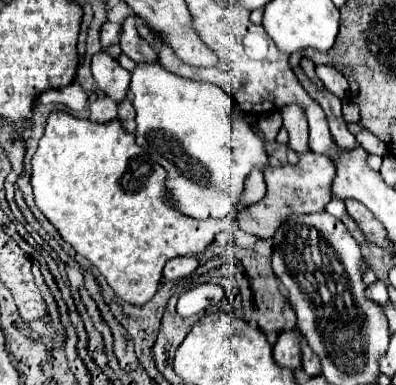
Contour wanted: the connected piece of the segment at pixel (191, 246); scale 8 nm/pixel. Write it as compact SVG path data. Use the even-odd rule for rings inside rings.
M52 113L32 157L30 183L38 209L58 229L60 237L106 277L108 285L120 299L132 305L144 305L158 291L162 269L168 259L180 255L198 255L208 243L214 241L218 231L228 229L226 221L192 219L170 205L166 201L164 177L164 169L144 153L144 147L134 143L134 135L126 133L118 119L108 123L92 123L88 119L72 117L70 113Z

